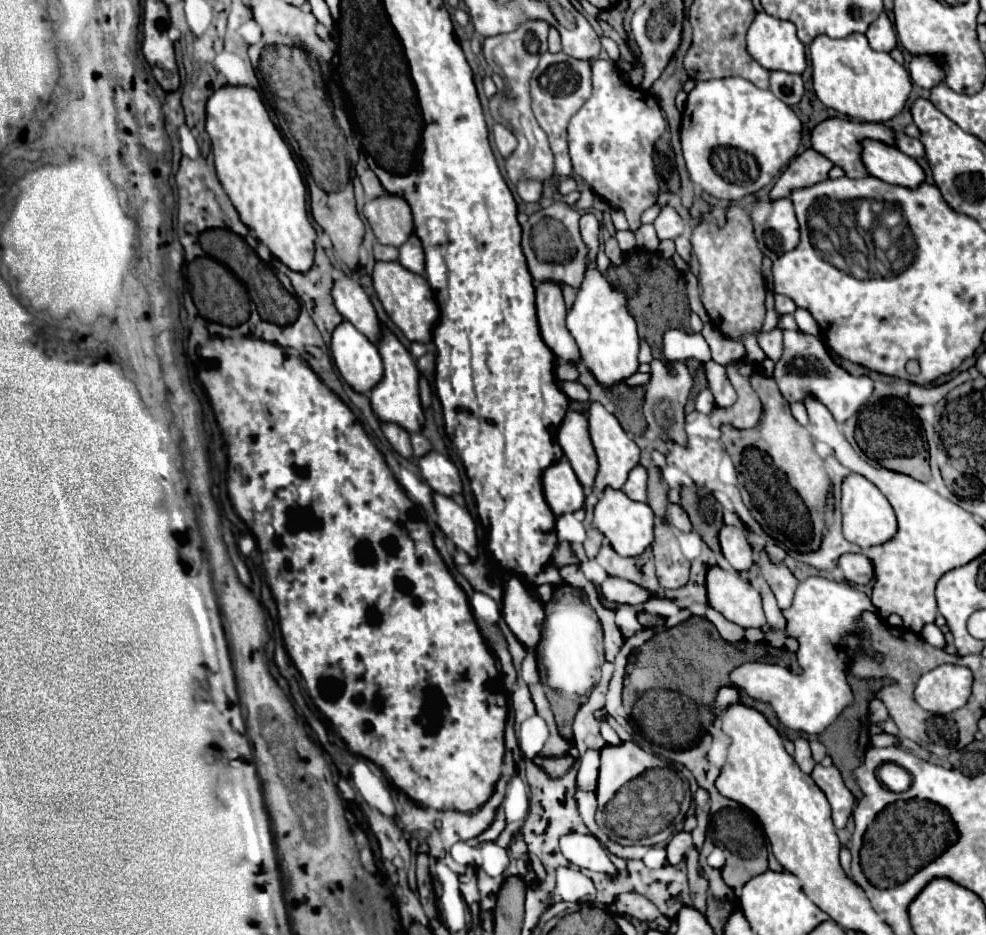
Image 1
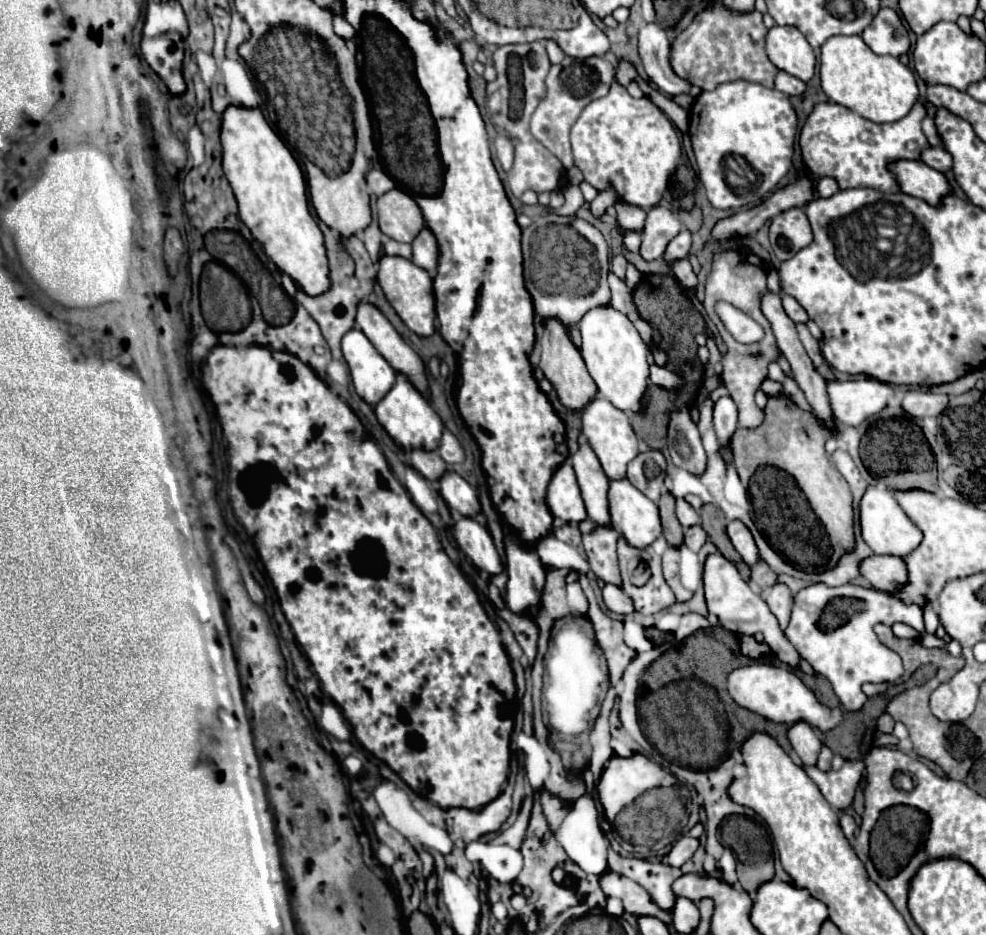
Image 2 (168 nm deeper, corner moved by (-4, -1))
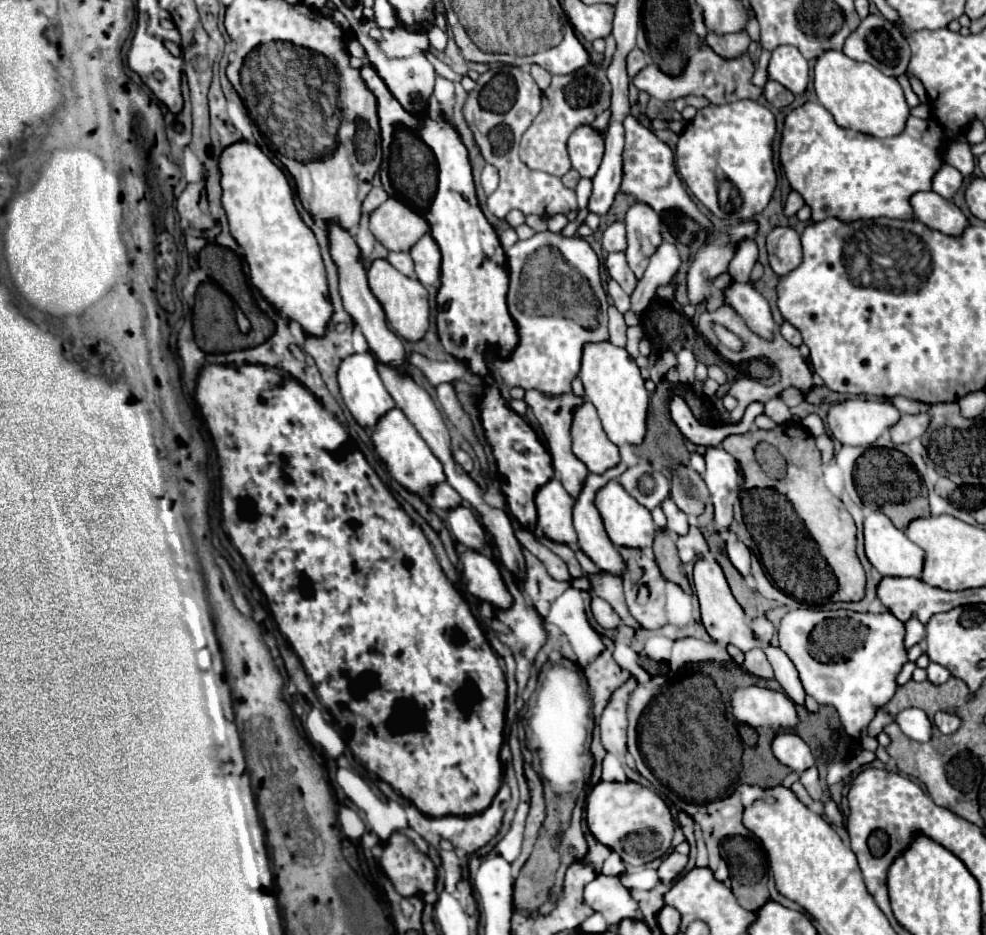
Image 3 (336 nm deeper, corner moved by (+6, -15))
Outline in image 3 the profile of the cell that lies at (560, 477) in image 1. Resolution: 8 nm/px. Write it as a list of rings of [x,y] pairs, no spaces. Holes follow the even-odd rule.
[[[551,479],[539,489],[535,497],[537,505],[537,525],[543,535],[555,543],[573,545],[577,543],[577,533],[573,529],[573,497],[561,487],[561,481]]]

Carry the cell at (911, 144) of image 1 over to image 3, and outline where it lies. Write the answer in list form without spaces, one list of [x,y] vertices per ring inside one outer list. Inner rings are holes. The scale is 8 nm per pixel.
[[[947,163],[933,177],[933,191],[939,193],[943,199],[951,199],[961,187],[963,187],[963,175]]]

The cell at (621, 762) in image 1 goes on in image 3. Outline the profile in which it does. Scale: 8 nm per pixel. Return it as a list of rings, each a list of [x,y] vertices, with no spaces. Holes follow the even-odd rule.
[[[601,781],[601,783],[597,783],[587,797],[587,825],[599,843],[617,851],[623,857],[623,861],[633,863],[633,865],[641,865],[641,863],[653,861],[659,855],[663,855],[669,849],[671,839],[673,839],[673,831],[675,831],[673,817],[669,813],[669,807],[665,805],[665,801],[661,797],[657,797],[653,791],[649,791],[647,787],[633,783],[633,781],[627,781],[627,783]],[[643,833],[657,833],[661,837],[659,851],[649,853],[649,855],[641,855],[641,857],[629,857],[623,851],[623,839],[627,835],[643,835]]]

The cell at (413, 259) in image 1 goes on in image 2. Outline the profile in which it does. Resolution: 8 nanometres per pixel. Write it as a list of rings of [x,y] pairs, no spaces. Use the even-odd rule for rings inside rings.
[[[425,227],[415,241],[411,243],[413,247],[413,263],[421,269],[425,269],[427,273],[431,273],[431,277],[435,277],[435,269],[437,269],[437,241],[433,237],[433,233]]]

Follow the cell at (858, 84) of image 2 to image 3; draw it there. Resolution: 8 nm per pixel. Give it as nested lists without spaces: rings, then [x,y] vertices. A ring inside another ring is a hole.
[[[825,51],[815,65],[815,93],[819,103],[829,109],[839,127],[853,129],[871,137],[895,137],[905,129],[909,105],[897,77],[887,77],[871,63],[849,59],[843,51]]]

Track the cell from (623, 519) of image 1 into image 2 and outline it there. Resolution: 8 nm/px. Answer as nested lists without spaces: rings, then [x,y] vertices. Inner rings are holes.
[[[627,479],[611,481],[609,485],[609,515],[615,529],[621,529],[625,541],[635,549],[649,547],[661,535],[661,521],[657,505],[647,499],[639,489],[635,489]]]

